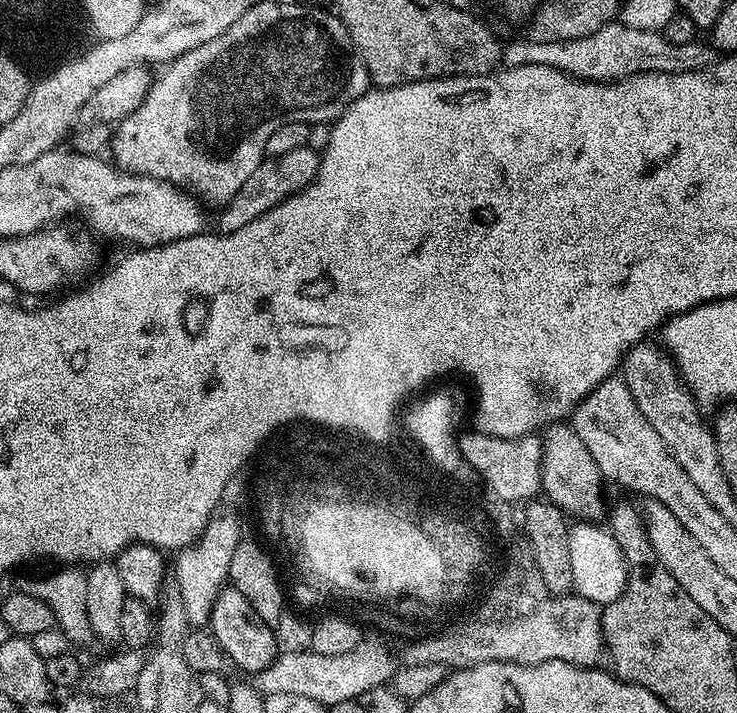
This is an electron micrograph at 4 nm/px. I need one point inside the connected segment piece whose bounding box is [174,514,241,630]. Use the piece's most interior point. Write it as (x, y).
(201, 569)

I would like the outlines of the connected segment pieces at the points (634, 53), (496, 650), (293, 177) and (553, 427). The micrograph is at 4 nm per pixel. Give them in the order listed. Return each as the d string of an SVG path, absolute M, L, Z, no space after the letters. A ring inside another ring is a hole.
M615 20L583 38L548 43L531 43L525 38L509 45L507 43L501 51L501 59L505 67L548 65L577 79L607 82L632 76L634 73L682 73L706 68L715 63L716 52L709 43L702 43L702 40L674 43L665 38L661 31L642 30L628 26L621 20Z
M569 594L565 598L540 608L535 616L519 623L503 626L463 626L454 635L454 657L461 668L482 662L514 662L537 664L561 660L581 666L592 666L602 656L604 631L600 629L601 609L592 601Z
M305 146L298 150L289 150L287 154L261 159L254 174L250 174L250 178L246 178L242 190L238 190L238 194L234 194L234 198L230 198L227 204L223 205L221 212L224 213L220 216L219 231L227 234L234 230L242 230L242 226L246 226L250 222L254 222L254 218L266 214L266 210L278 206L286 198L302 191L318 174L320 157L319 151Z
M567 423L549 424L542 432L542 462L540 463L540 487L543 495L547 497L551 503L556 504L569 517L574 517L580 522L596 522L603 517L606 512L606 504L604 508L604 487L605 481L600 475L598 466L594 462L594 458L590 458L590 450L586 450L586 445L582 443L582 438L578 438L578 434Z

